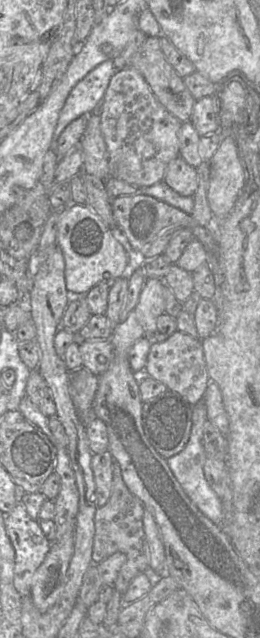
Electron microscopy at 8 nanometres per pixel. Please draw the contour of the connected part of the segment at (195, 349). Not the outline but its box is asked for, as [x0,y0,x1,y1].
[144,331,210,405]

